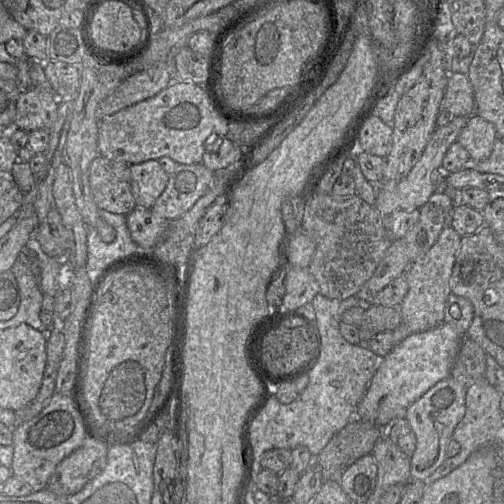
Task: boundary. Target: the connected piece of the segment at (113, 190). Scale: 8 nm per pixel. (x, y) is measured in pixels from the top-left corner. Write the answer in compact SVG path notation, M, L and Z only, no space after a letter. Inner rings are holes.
M99 154L90 165L89 185L99 209L128 215L136 206L130 186L130 164L124 161L113 161Z

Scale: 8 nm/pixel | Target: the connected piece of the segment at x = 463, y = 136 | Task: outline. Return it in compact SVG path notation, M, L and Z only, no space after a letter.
M477 114L468 118L457 141L468 151L473 161L484 161L492 153L497 139L495 126Z

